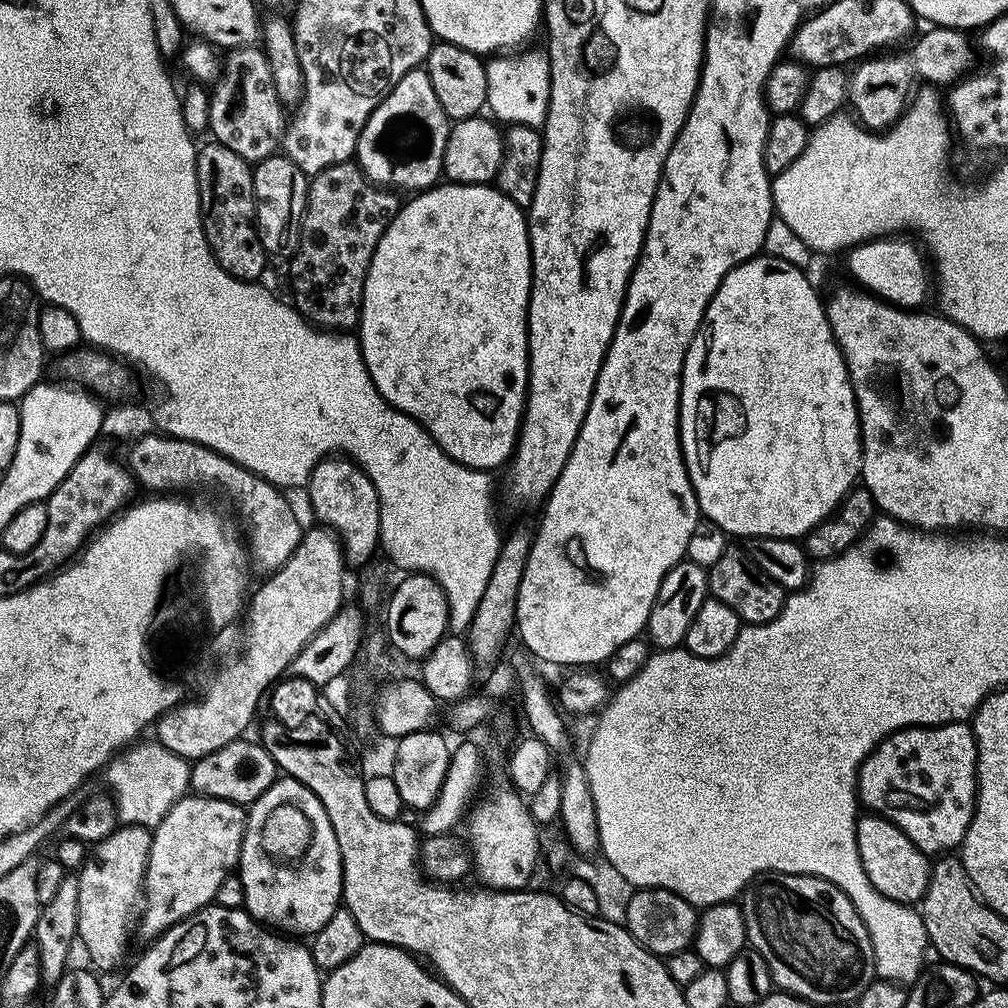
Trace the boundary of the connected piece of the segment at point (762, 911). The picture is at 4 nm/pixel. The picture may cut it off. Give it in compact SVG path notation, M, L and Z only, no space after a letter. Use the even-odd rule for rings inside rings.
M766 872L748 884L738 905L744 913L747 943L766 958L779 991L791 992L812 1006L852 1006L877 979L870 934L838 886L817 876Z

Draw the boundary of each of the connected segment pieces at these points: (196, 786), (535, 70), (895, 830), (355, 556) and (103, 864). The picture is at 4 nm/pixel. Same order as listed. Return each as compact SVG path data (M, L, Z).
M247 739L232 740L226 746L206 754L190 768L190 788L193 793L229 800L241 806L251 806L278 779L274 758L263 743L247 744Z
M520 50L515 54L500 54L486 64L486 86L488 87L487 111L501 125L521 124L543 129L550 102L550 66L543 51Z
M864 814L857 819L856 837L858 838L858 854L862 858L862 870L866 870L866 878L874 882L874 890L886 894L899 904L909 906L920 902L927 892L928 879L931 877L929 857L894 822L885 816Z
M332 454L317 464L312 471L312 478L306 485L308 500L312 503L312 512L317 516L323 527L332 529L340 540L340 546L344 549L344 559L349 565L364 564L380 544L380 499L374 490L374 482L364 472L359 464L345 458L340 454Z
M140 824L117 826L105 840L94 845L94 850L87 853L87 859L78 869L78 940L81 945L84 943L92 959L91 967L101 973L119 966L128 935L131 932L133 935L151 845L149 829Z

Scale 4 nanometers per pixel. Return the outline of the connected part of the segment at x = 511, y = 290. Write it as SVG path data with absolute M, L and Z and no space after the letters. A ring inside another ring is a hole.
M441 182L434 188L429 188L426 192L413 195L412 200L401 207L398 213L390 222L386 234L376 244L374 258L370 262L370 270L364 279L364 300L360 304L360 323L358 325L358 339L360 341L360 353L364 356L364 361L368 367L370 378L374 386L382 394L382 398L387 404L392 404L399 412L404 412L413 420L425 428L434 438L434 442L452 460L464 464L467 468L479 468L481 470L493 470L499 464L507 465L512 459L513 452L516 451L516 438L520 435L520 422L524 418L524 405L528 403L528 299L532 293L532 247L528 241L528 221L525 209L520 208L510 198L506 198L500 193L500 189L488 184L454 184L451 182Z

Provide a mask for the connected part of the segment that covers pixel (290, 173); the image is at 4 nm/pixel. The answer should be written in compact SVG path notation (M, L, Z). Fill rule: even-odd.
M273 154L252 169L256 195L256 229L269 257L291 258L300 245L300 227L308 210L309 177L283 154Z

